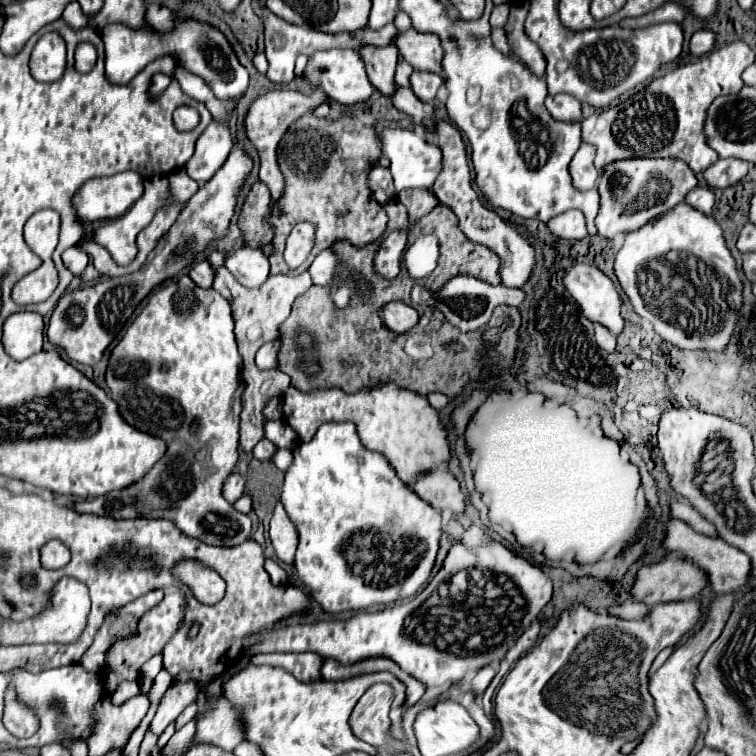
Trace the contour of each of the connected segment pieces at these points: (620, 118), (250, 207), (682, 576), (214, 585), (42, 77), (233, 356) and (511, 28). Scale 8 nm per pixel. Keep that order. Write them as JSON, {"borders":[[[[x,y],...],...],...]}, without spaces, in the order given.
{"borders":[[[[743,41],[729,43],[695,63],[677,67],[675,71],[653,79],[643,91],[627,101],[599,111],[581,123],[581,137],[597,149],[595,167],[603,171],[607,161],[627,157],[675,157],[685,161],[695,173],[713,165],[719,155],[707,147],[703,137],[703,117],[707,105],[719,95],[737,93],[743,87],[741,73],[755,61],[755,53]]],[[[255,181],[237,217],[237,227],[241,229],[241,239],[245,247],[259,249],[261,245],[267,245],[271,241],[273,231],[267,223],[263,223],[269,211],[269,203],[271,203],[269,189],[261,181]]],[[[667,557],[659,563],[651,563],[651,565],[643,565],[637,575],[635,575],[635,583],[631,587],[631,597],[635,601],[643,601],[645,605],[653,607],[657,603],[671,603],[671,601],[691,601],[703,587],[707,585],[707,577],[703,575],[701,569],[697,569],[695,565],[683,561],[681,557]]],[[[183,559],[171,567],[171,573],[185,583],[193,597],[203,605],[215,605],[225,595],[225,581],[211,567],[201,561]]],[[[49,32],[37,42],[31,53],[31,75],[37,81],[51,83],[63,75],[66,66],[66,45],[56,32]]],[[[187,275],[151,293],[143,311],[129,325],[121,341],[113,347],[105,381],[111,391],[111,399],[119,405],[119,415],[131,427],[163,439],[167,449],[163,457],[139,481],[131,483],[125,489],[111,491],[105,497],[77,501],[75,511],[113,519],[169,519],[179,529],[183,529],[183,533],[193,535],[209,545],[233,547],[247,541],[251,533],[251,519],[239,513],[221,495],[221,485],[237,463],[239,413],[243,393],[239,373],[241,357],[237,353],[233,319],[227,299],[223,299],[211,287],[197,287]]],[[[525,1],[523,5],[511,5],[511,15],[505,25],[505,33],[511,37],[511,51],[529,67],[531,73],[535,73],[537,77],[543,77],[545,57],[541,49],[525,35],[525,29],[523,29],[527,9],[529,9],[529,1]]]]}

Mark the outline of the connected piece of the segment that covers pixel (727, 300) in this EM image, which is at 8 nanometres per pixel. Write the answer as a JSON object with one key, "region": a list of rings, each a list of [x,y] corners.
{"region":[[[679,203],[675,205],[675,209],[647,221],[641,229],[629,231],[623,239],[623,247],[615,257],[615,275],[623,291],[627,293],[635,313],[647,319],[653,329],[675,347],[721,351],[729,343],[737,321],[743,285],[735,261],[725,245],[723,231],[713,217],[691,209],[691,205],[687,203]]]}

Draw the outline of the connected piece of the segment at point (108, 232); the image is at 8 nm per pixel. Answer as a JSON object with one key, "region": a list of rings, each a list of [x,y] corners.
{"region":[[[165,175],[147,179],[147,181],[145,181],[145,195],[122,217],[117,217],[117,219],[113,219],[113,221],[109,221],[109,223],[105,223],[105,225],[101,225],[101,227],[97,227],[97,229],[91,231],[93,241],[99,243],[101,247],[105,247],[105,249],[111,253],[111,257],[113,257],[119,265],[129,265],[129,263],[135,259],[135,255],[137,255],[135,237],[137,237],[137,233],[153,219],[155,211],[157,211],[161,205],[165,205],[165,203],[169,201],[169,189],[167,189],[167,185],[169,185],[169,181],[167,181]]]}

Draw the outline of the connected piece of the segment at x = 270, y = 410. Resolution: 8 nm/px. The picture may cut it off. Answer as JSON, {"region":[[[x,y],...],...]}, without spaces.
{"region":[[[273,397],[267,403],[267,407],[263,410],[264,417],[267,420],[281,419],[283,413],[281,413],[281,399]]]}

